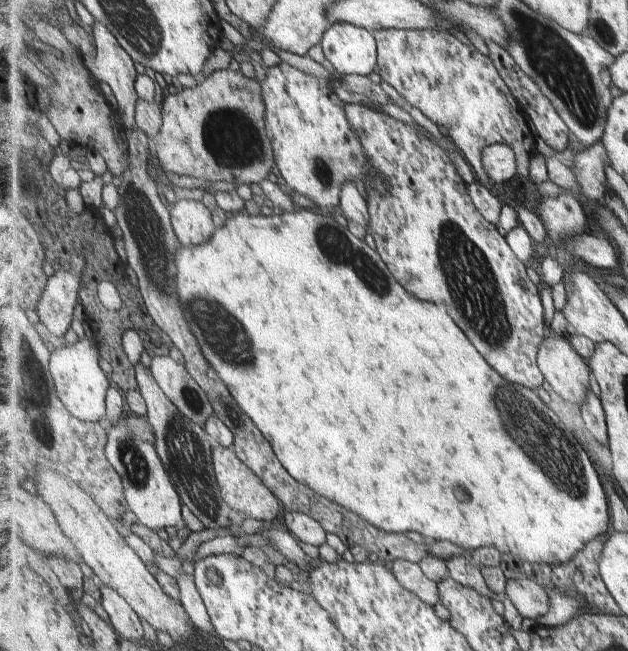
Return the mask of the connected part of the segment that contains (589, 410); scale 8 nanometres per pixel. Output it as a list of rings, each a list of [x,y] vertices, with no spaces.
[[[589,390],[587,392],[587,402],[580,404],[579,408],[586,429],[601,446],[610,450],[609,430],[602,400],[599,400],[599,396]]]

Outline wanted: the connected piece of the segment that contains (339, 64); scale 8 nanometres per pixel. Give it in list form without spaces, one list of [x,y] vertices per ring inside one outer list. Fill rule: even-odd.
[[[337,22],[322,36],[321,45],[326,63],[341,75],[367,76],[378,68],[377,38],[363,26]]]

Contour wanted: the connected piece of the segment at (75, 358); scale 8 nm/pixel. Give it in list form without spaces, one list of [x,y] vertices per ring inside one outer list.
[[[84,337],[72,345],[55,349],[51,355],[48,355],[49,370],[53,372],[53,378],[55,378],[57,396],[65,401],[69,412],[83,421],[104,423],[107,416],[107,392],[113,381],[101,370],[99,366],[101,348],[97,346],[94,338],[91,340],[93,340],[92,343]]]

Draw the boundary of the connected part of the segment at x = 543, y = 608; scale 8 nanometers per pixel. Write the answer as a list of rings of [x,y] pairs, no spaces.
[[[535,576],[508,580],[506,594],[525,618],[536,621],[551,610],[551,598]]]

